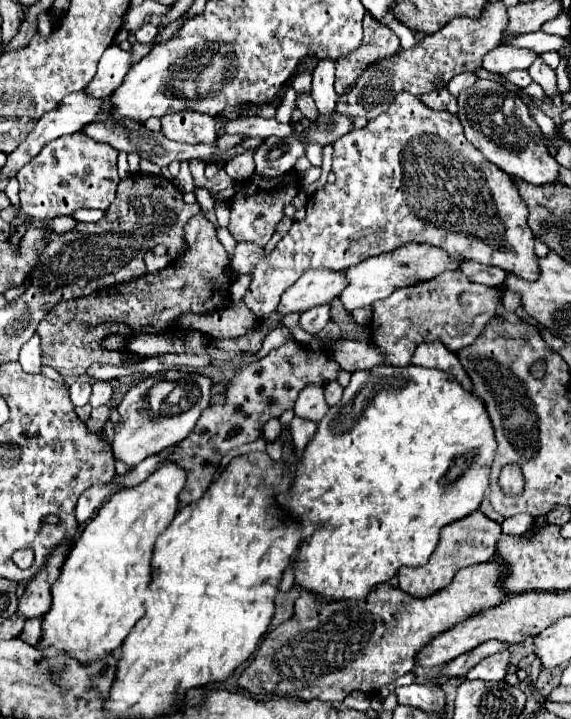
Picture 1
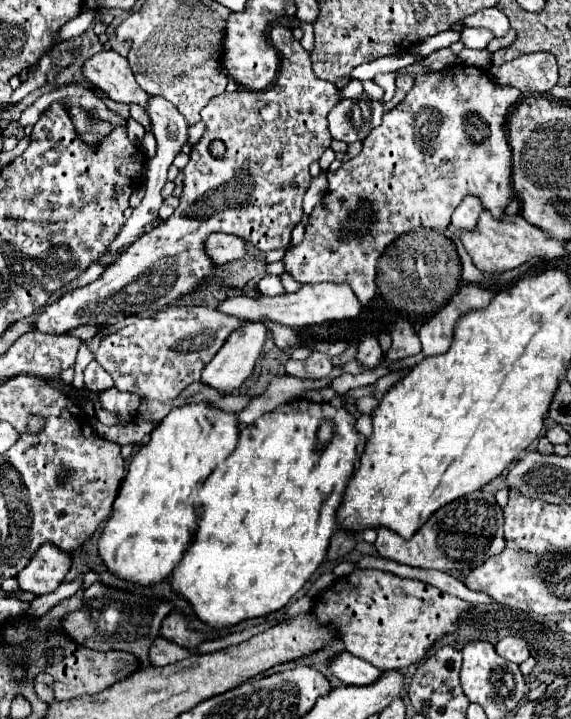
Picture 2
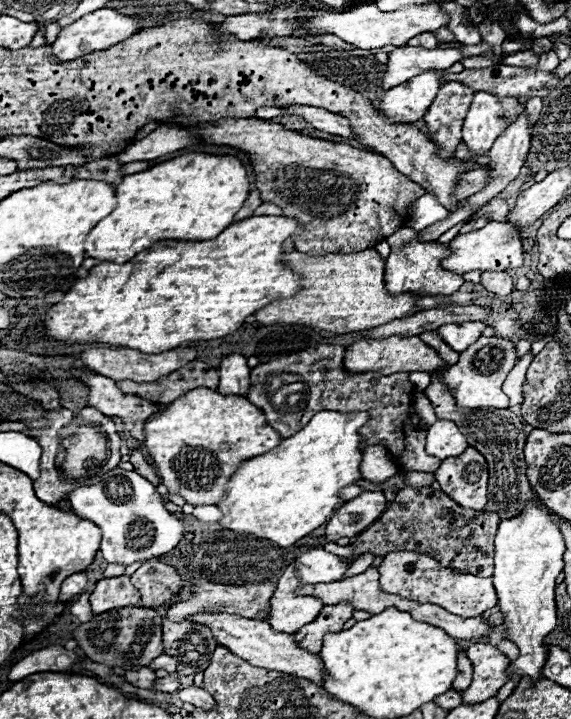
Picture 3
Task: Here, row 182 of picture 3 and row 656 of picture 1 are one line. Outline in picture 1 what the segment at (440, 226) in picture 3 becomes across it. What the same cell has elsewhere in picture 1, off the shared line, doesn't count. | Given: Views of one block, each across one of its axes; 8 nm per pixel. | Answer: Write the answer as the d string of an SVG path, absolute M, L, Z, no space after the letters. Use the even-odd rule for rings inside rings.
M502 650L498 654L492 654L488 658L484 658L482 662L478 662L468 674L466 678L468 680L484 680L484 682L490 682L490 680L502 680L506 676L506 666L510 662L510 652L508 650Z

